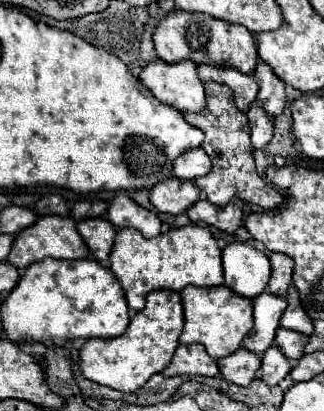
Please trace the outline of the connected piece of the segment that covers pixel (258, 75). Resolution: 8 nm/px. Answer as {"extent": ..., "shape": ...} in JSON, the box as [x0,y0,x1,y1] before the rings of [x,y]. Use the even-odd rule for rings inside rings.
{"extent":[253,62,287,116],"shape":[[[265,62],[257,64],[257,68],[253,72],[253,78],[259,84],[257,100],[259,100],[261,108],[269,116],[279,116],[283,112],[285,102],[287,102],[287,98],[285,98],[285,82],[279,80]]]}

